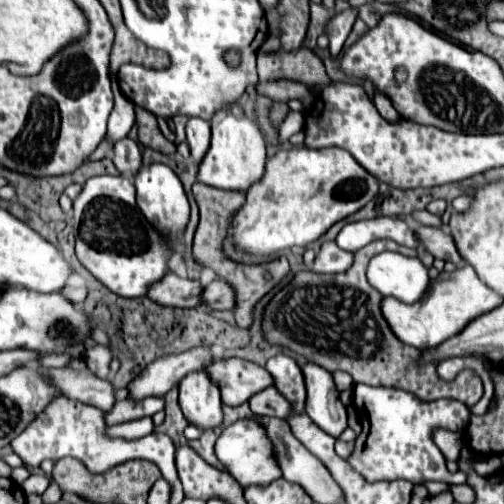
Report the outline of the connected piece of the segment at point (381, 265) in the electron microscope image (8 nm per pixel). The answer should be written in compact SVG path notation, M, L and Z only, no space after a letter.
M392 251L372 257L368 281L384 297L394 297L404 303L418 303L430 289L430 275L422 261Z

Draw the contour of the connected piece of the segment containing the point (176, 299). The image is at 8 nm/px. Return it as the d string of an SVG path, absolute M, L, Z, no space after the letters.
M172 273L172 277L164 277L148 297L160 301L160 305L176 305L176 307L202 307L202 283L192 279L182 279Z

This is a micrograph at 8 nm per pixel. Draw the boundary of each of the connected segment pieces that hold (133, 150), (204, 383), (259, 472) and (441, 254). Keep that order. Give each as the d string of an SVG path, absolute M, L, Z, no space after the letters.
M120 139L114 143L114 159L118 161L120 173L126 173L126 175L136 173L136 169L140 169L142 165L140 149L132 139Z
M192 371L192 373L188 373L184 379L180 379L178 389L180 389L180 397L178 397L180 409L182 409L182 413L186 415L186 419L192 425L200 425L202 429L208 429L208 427L214 427L214 425L218 425L222 421L220 389L210 379L210 375L206 371Z
M240 419L228 427L224 427L222 435L216 441L216 457L226 465L228 473L246 489L252 485L270 485L272 481L280 479L280 471L276 469L276 461L272 461L272 445L264 437L260 425L252 419Z
M418 227L416 233L420 235L420 243L442 261L452 261L454 265L462 265L462 255L456 249L452 235L446 229L432 229L432 227Z

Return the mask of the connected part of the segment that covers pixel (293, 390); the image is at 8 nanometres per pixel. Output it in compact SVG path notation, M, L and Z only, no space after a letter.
M276 355L268 359L266 371L274 377L276 389L292 403L296 413L304 413L304 377L296 361L288 355Z

